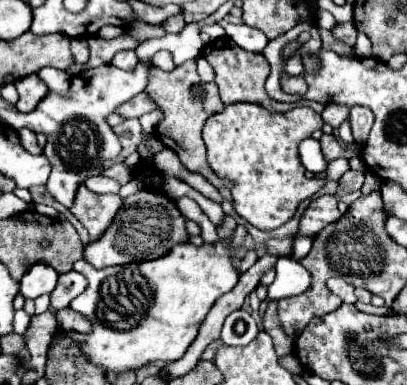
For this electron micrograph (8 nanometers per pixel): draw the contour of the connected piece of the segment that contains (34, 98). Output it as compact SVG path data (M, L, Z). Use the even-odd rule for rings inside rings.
M38 76L20 78L16 82L16 88L18 88L18 94L20 94L16 108L20 112L32 112L42 102L42 98L48 94L48 86Z

